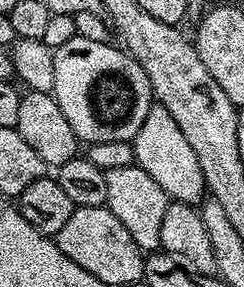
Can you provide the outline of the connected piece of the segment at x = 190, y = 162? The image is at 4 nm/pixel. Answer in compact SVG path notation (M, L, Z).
M157 104L150 107L132 145L136 165L148 172L148 176L152 176L160 188L164 188L167 199L198 206L207 197L204 172L200 172L200 160L196 160L196 151L189 146L184 132L180 132L180 127L176 125L176 120L172 120L168 108Z

